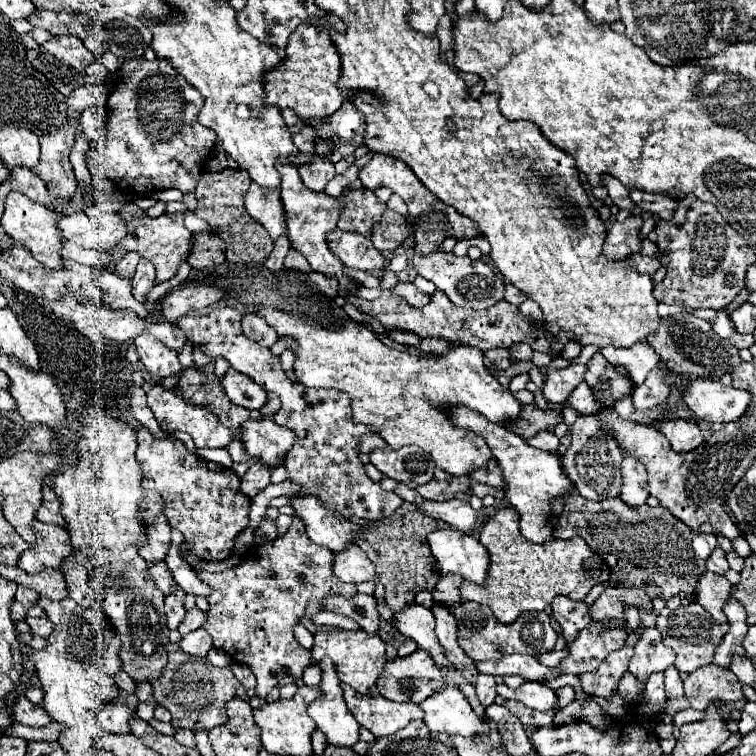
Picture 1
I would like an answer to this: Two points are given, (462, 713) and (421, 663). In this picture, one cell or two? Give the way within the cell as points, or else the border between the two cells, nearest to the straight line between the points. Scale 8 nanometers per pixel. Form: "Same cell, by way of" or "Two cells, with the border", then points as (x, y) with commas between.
Two cells, with the border (420, 705), (422, 702), (430, 699), (430, 696), (441, 693), (443, 687), (447, 684)

